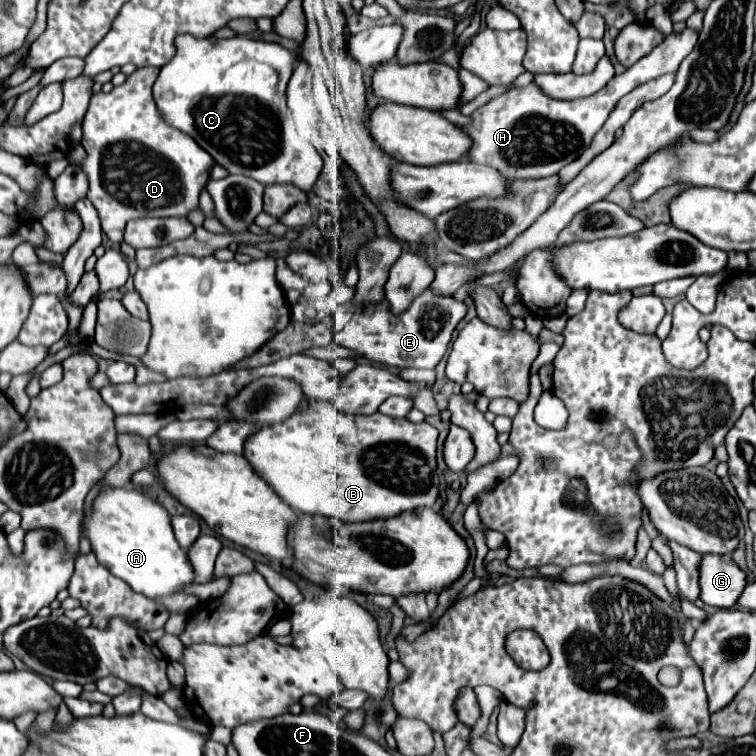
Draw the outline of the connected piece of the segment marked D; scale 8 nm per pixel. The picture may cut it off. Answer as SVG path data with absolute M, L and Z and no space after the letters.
M144 67L144 69L136 69L120 87L114 87L110 93L96 93L92 95L90 99L90 107L88 107L88 113L84 117L84 123L82 123L82 147L86 151L86 157L84 161L80 163L80 169L86 173L88 177L88 199L92 201L92 205L96 207L98 215L100 215L100 221L102 221L102 231L106 233L106 237L114 243L120 243L122 237L124 237L124 227L130 219L138 219L138 217L186 217L188 211L192 211L194 207L198 207L198 195L200 191L204 189L206 181L208 181L208 171L210 167L214 165L212 163L212 157L200 149L200 145L194 143L194 139L190 135L184 135L182 131L176 131L174 127L168 127L162 119L160 119L160 113L156 111L156 103L154 103L154 97L152 97L152 85L158 77L158 67Z

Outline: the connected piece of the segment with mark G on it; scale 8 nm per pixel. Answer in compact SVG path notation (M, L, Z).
M704 555L700 563L700 599L718 609L732 609L746 589L746 573L728 555Z

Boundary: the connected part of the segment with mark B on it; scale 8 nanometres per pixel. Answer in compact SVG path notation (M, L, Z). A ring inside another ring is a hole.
M316 401L304 415L292 415L268 431L260 431L260 435L252 435L244 457L252 461L254 471L300 513L334 517L344 523L362 523L392 519L404 511L434 507L438 503L440 479L436 473L436 439L438 431L426 421L412 423L382 413L346 415L332 407L330 401Z

